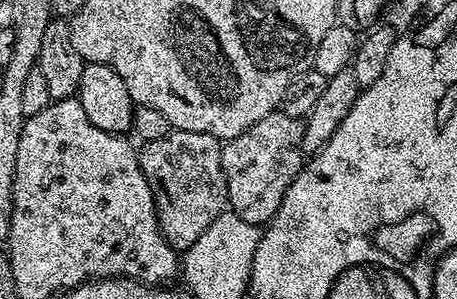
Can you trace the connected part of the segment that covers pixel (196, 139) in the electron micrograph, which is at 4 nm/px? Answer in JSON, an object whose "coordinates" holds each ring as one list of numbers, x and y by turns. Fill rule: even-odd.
{"coordinates":[[182,129,169,132,165,138,146,141,140,146,141,170,147,183,153,189,161,233,167,239,169,246,175,250,190,249,195,239,199,239,199,235,203,235,203,231,207,231,207,227,215,223,217,216,226,212,229,196,223,175,221,147,222,142,218,138,199,131,183,131]]}

